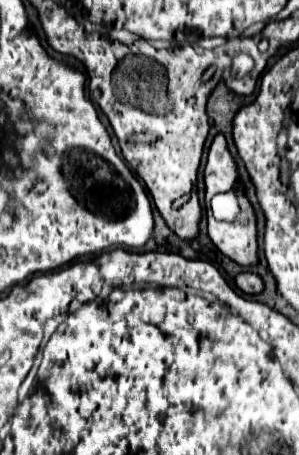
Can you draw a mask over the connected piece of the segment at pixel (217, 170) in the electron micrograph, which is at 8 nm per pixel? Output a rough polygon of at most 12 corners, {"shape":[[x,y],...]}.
{"shape":[[216,134],[204,168],[206,198],[232,192],[236,162],[226,138]]}

